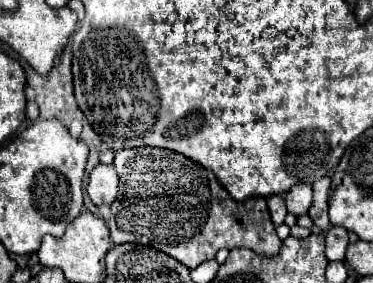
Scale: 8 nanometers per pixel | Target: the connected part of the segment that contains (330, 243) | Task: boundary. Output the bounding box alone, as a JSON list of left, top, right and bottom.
[326,227,348,261]

